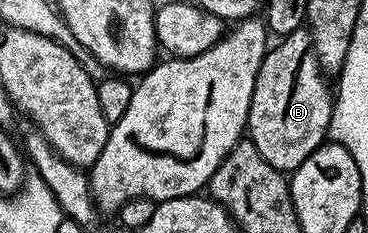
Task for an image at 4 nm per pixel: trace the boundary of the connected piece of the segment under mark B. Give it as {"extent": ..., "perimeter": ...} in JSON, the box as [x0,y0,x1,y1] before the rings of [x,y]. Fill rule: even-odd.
{"extent":[247,29,335,172],"perimeter":[[[308,29],[286,34],[278,42],[281,43],[274,50],[266,49],[259,76],[255,76],[247,138],[267,164],[282,172],[292,172],[326,141],[335,94],[313,50]]]}

